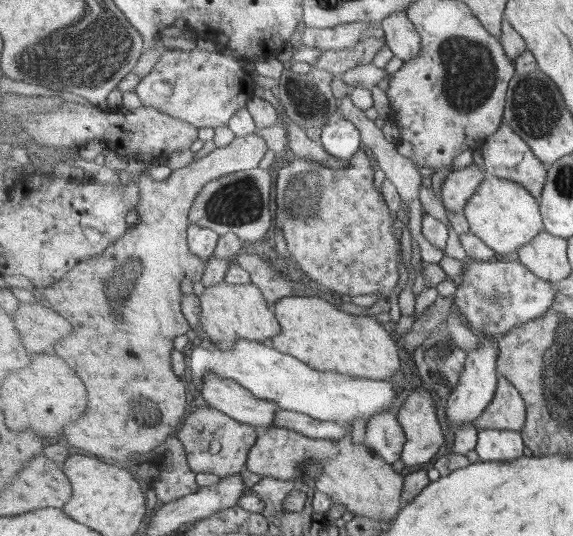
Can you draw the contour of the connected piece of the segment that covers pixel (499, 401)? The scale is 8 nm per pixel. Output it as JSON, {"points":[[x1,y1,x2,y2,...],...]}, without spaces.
{"points":[[503,375,499,381,497,395,473,424,478,430,500,429,519,432,525,428,525,422,526,403,518,388]]}

